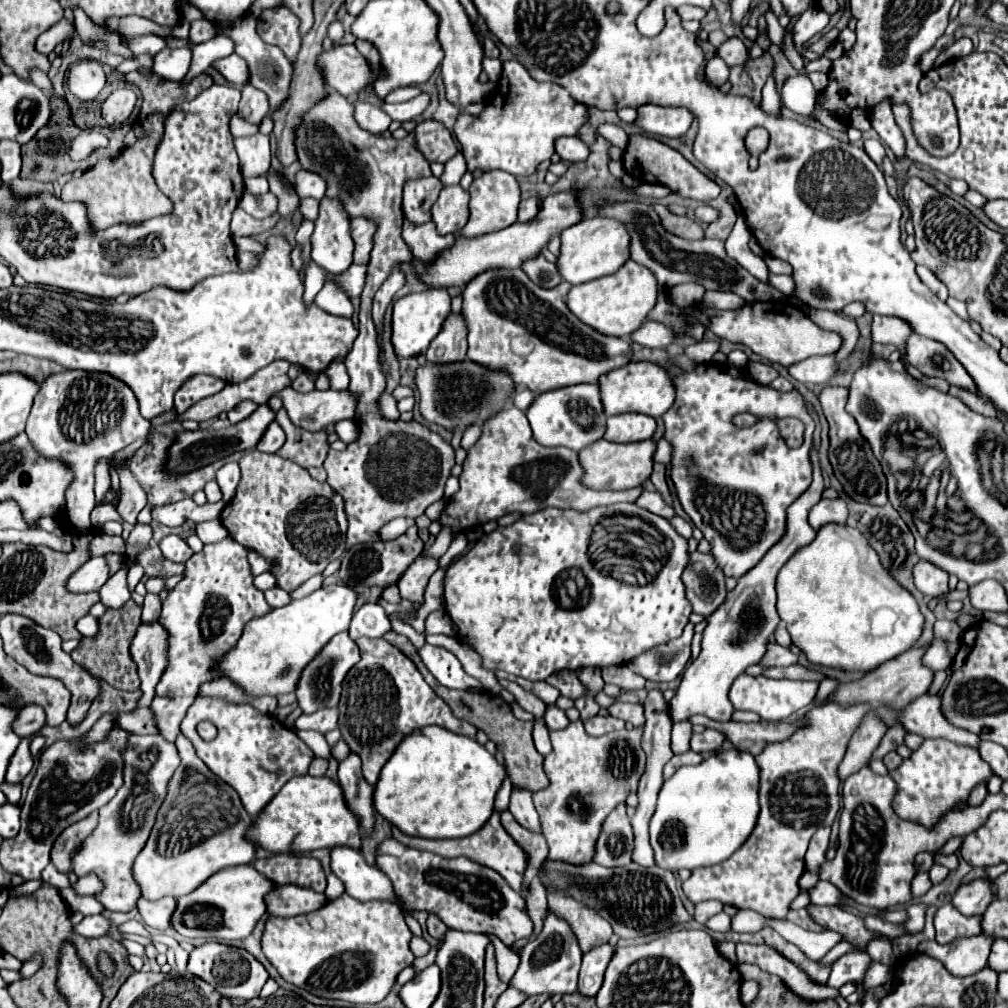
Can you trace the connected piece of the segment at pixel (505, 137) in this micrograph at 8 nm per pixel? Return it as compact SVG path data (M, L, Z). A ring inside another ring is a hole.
M518 61L502 63L502 77L498 81L498 101L494 107L494 93L484 103L480 115L458 115L454 133L462 145L468 171L502 169L514 177L532 175L536 165L550 159L554 143L562 135L576 135L588 123L588 105L570 97L564 87L556 83L540 83L528 75Z

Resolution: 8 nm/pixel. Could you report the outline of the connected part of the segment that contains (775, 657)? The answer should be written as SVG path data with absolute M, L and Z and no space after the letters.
M770 643L770 647L768 647L762 663L770 665L770 667L788 667L788 665L796 663L796 659L798 659L798 655L790 653L786 647L782 647L778 643Z

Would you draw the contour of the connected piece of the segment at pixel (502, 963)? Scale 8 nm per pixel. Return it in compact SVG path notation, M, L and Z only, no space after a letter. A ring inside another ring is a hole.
M486 935L486 937L492 941L492 945L494 945L494 949L496 949L498 977L500 977L504 983L508 983L508 981L510 981L510 975L514 975L514 967L518 967L518 955L516 955L510 947L506 947L496 935Z

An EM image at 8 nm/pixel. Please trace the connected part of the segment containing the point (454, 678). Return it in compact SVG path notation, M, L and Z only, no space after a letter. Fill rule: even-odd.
M424 645L418 649L418 655L422 663L428 667L428 671L450 689L480 689L480 681L470 677L454 653L434 645Z

